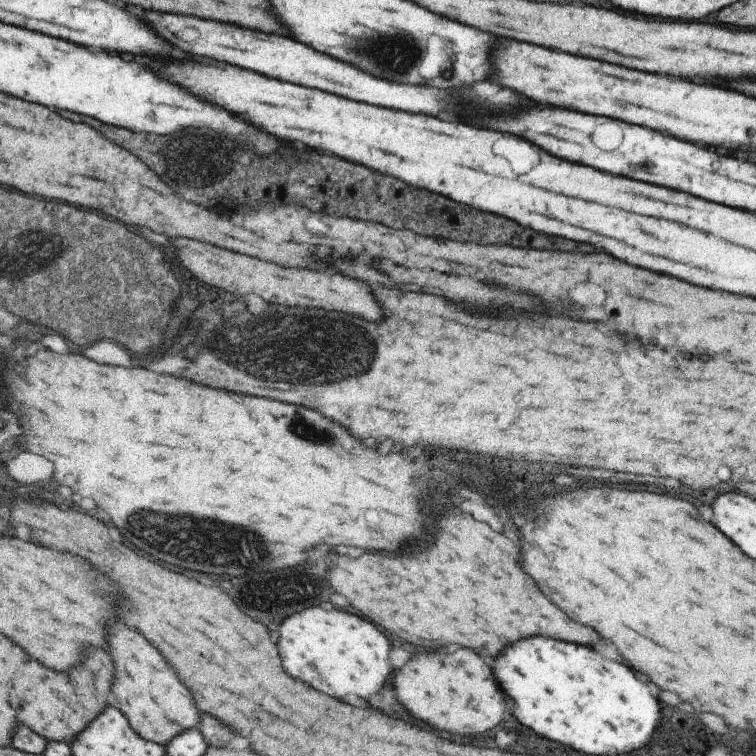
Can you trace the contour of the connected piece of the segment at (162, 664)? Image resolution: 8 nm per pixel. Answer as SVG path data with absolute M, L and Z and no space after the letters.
M117 624L113 626L107 644L111 644L111 648L105 652L115 670L111 682L111 701L117 704L119 712L125 716L131 730L139 734L139 738L165 746L177 734L198 726L200 710L195 708L191 692L177 678L165 658L139 632Z

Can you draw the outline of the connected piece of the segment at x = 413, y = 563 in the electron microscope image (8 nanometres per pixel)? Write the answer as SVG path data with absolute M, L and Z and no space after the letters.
M457 508L445 510L435 524L435 538L431 538L423 548L401 554L403 556L375 552L373 556L373 552L363 552L359 560L333 554L331 560L335 566L329 572L327 582L337 594L349 600L353 610L411 646L437 650L447 644L457 644L475 650L479 656L495 658L503 648L527 636L549 636L553 640L567 640L581 646L591 646L599 640L591 628L565 618L565 614L541 594L531 576L521 570L519 550L505 536L495 534L487 524L475 522Z

